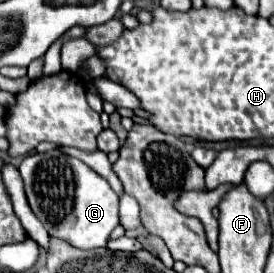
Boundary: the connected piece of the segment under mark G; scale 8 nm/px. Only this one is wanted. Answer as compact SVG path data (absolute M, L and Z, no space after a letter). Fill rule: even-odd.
M59 149L29 153L19 171L25 181L27 201L51 237L65 239L79 249L107 245L109 233L119 225L119 197L99 173Z

